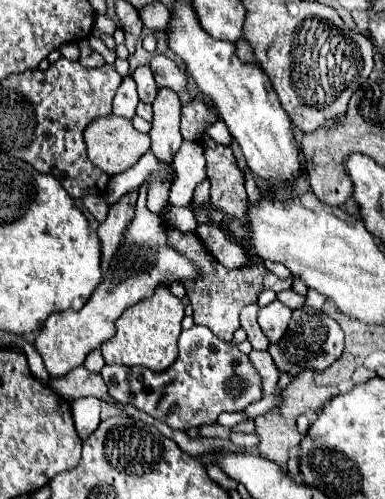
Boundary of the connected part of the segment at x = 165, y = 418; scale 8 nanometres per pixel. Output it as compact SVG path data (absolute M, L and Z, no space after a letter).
M193 326L181 332L179 356L165 372L147 368L133 368L131 372L131 366L107 364L101 376L115 400L131 404L177 430L213 424L223 410L243 412L251 402L263 398L263 380L255 372L255 366L251 366L249 356L233 342L219 340L207 326Z

